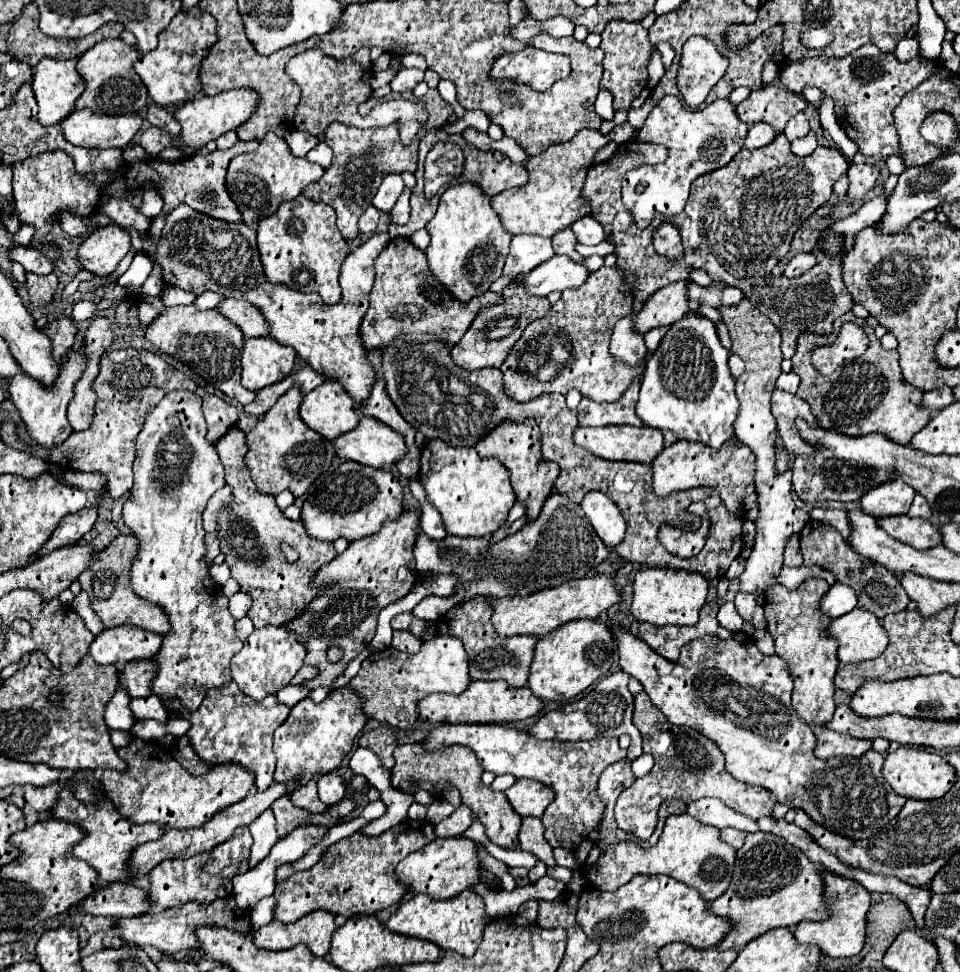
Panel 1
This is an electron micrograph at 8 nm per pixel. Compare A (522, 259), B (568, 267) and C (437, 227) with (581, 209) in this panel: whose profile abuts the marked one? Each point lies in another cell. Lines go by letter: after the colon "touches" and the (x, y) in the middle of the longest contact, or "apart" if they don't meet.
A: touches (532, 234)
B: apart
C: touches (499, 218)

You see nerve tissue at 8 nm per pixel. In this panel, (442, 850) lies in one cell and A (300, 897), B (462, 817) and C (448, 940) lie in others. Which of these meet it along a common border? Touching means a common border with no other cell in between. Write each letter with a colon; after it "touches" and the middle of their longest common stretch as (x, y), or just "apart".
A: touches (403, 859)
B: touches (450, 836)
C: touches (440, 898)

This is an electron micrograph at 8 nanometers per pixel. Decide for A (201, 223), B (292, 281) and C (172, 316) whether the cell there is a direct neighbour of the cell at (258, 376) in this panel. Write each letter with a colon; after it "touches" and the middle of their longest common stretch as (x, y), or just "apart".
A: touches (284, 344)
B: apart
C: touches (241, 369)

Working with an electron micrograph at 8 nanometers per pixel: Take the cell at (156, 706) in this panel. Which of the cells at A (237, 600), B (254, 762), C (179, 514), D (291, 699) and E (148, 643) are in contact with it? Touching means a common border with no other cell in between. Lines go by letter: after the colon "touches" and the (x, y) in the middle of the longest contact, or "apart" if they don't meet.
A: apart
B: touches (166, 708)
C: touches (158, 697)
D: apart
E: apart

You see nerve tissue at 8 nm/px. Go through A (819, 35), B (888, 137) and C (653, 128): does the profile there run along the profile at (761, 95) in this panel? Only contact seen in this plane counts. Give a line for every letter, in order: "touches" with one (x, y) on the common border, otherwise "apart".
A: apart
B: touches (790, 90)
C: touches (740, 118)

